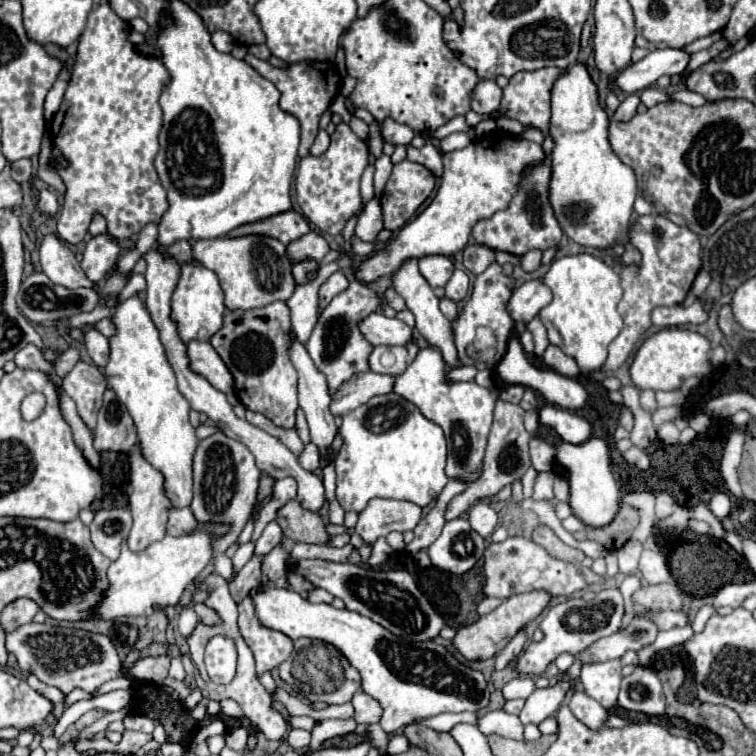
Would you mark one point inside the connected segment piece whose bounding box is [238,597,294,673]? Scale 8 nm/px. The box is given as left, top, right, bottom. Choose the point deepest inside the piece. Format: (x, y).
(270, 648)

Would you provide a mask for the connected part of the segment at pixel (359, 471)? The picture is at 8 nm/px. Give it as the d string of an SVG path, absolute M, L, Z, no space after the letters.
M396 393L380 395L370 399L366 405L350 411L342 417L340 425L342 447L336 457L336 497L338 503L346 511L362 511L366 503L374 497L384 499L406 499L420 507L426 507L434 501L442 487L448 483L444 467L446 467L446 437L444 431L428 421L416 405L402 399Z

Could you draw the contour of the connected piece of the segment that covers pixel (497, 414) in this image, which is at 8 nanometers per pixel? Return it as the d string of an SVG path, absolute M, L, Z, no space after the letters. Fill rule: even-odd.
M498 399L496 401L496 409L494 409L494 425L488 437L488 447L486 447L486 457L484 457L484 473L482 479L478 479L478 483L468 485L460 495L456 495L444 513L446 521L456 519L458 515L462 515L462 511L466 511L472 503L476 503L478 499L486 497L486 495L494 495L500 489L504 489L506 485L512 485L514 481L520 481L524 477L524 473L528 471L530 463L530 453L528 453L528 441L532 439L532 435L524 429L522 423L524 417L524 409L520 405L508 403Z

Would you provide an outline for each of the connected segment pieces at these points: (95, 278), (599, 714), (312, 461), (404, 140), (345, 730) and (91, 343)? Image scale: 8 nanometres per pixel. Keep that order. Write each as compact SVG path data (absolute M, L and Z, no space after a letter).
M110 235L92 237L92 241L86 245L86 251L84 251L82 263L80 263L86 277L92 283L100 285L106 279L106 273L110 271L110 267L116 263L118 253L120 253L120 247L114 237L110 237Z
M576 691L568 703L570 711L590 729L600 729L604 727L604 721L608 719L608 711L590 695L586 695L584 691Z
M310 443L310 445L306 445L304 447L304 453L302 453L302 457L300 457L300 465L306 469L306 471L318 471L318 467L320 467L320 463L318 463L318 449L314 447L314 443Z
M384 119L382 121L382 135L384 135L384 139L388 141L388 143L392 143L392 145L404 145L404 147L412 147L410 145L410 141L412 141L412 137L414 137L414 131L410 129L410 127L406 127L406 125L402 125L402 123L396 123L394 119Z
M330 719L330 721L322 721L322 723L318 723L318 727L314 727L314 731L312 731L310 749L316 751L316 749L320 749L320 745L322 745L326 739L354 733L354 729L356 729L356 721L354 721L354 719L344 719L344 721L342 721L342 719Z
M90 329L90 331L86 333L84 345L86 345L86 351L88 351L92 363L94 363L96 367L100 367L100 369L106 367L106 363L108 363L108 359L110 359L108 339L106 339L104 335L100 335L96 329Z

